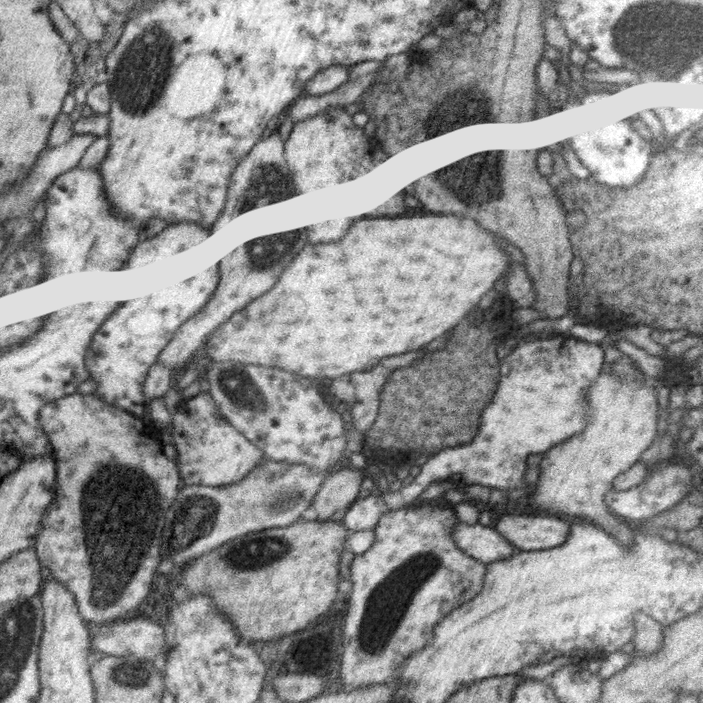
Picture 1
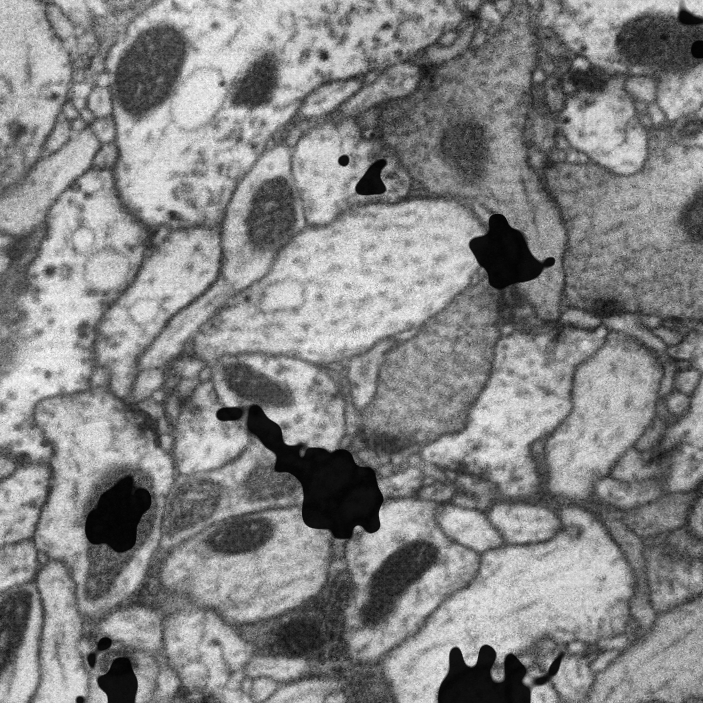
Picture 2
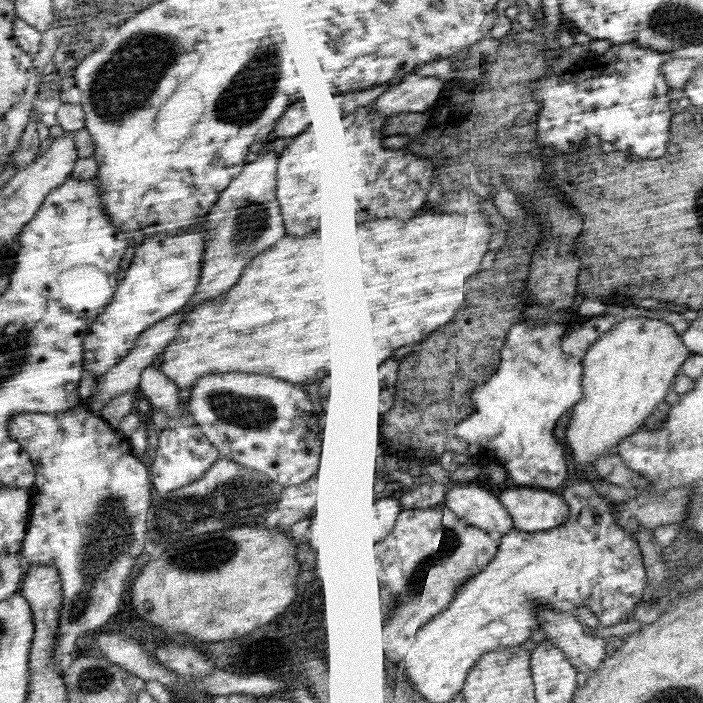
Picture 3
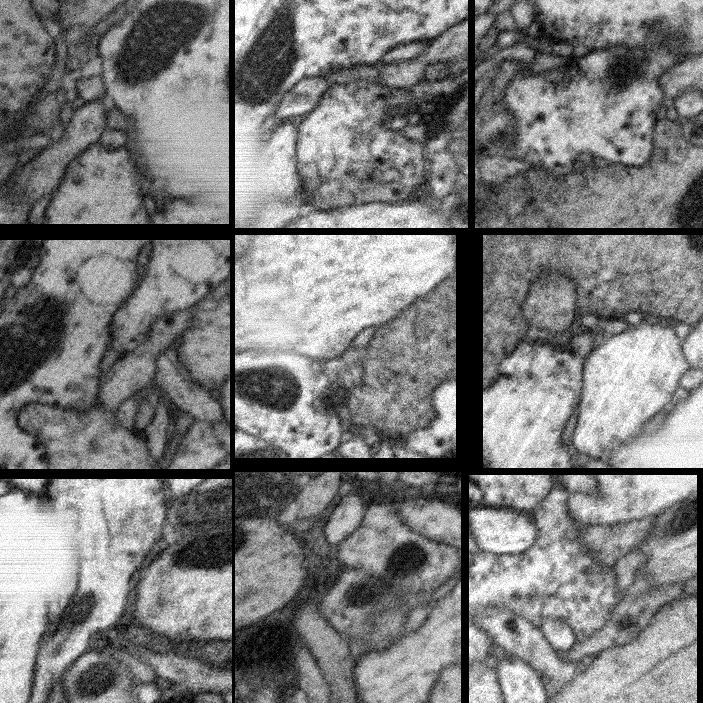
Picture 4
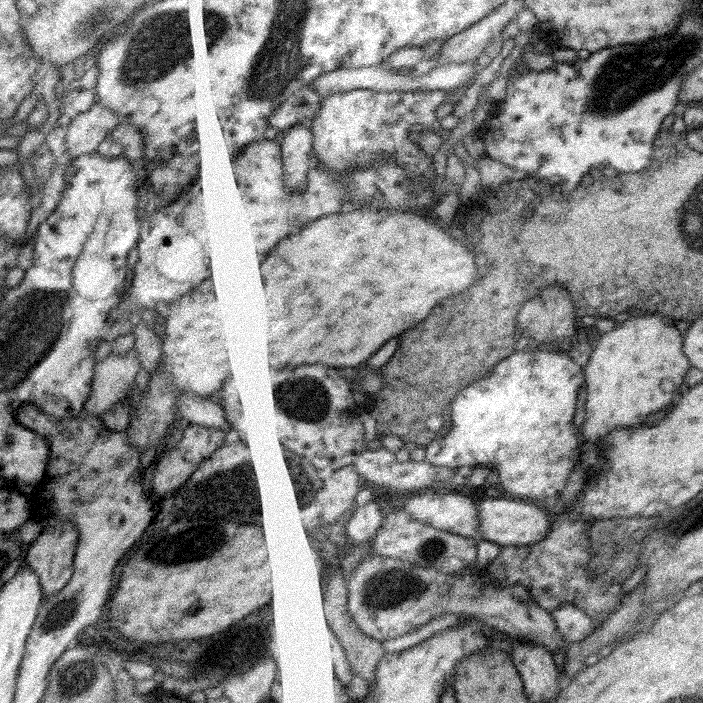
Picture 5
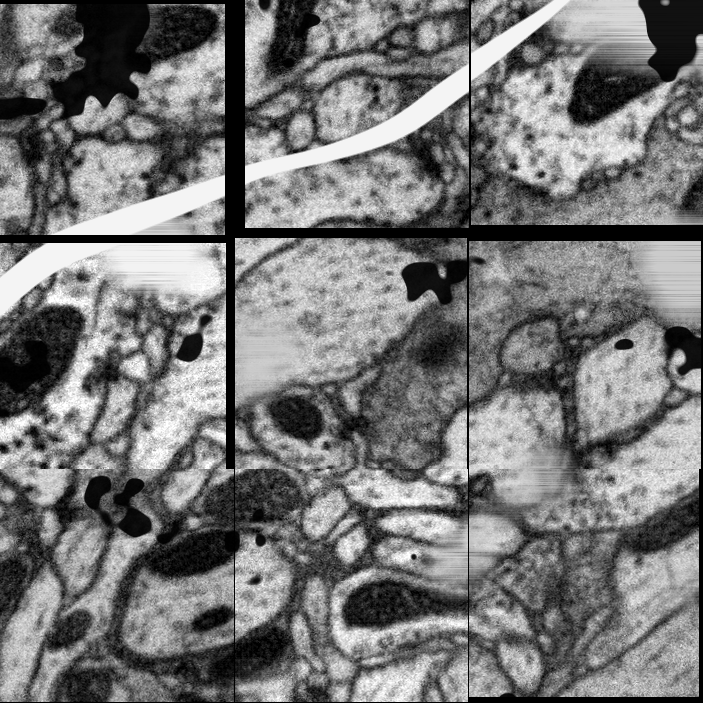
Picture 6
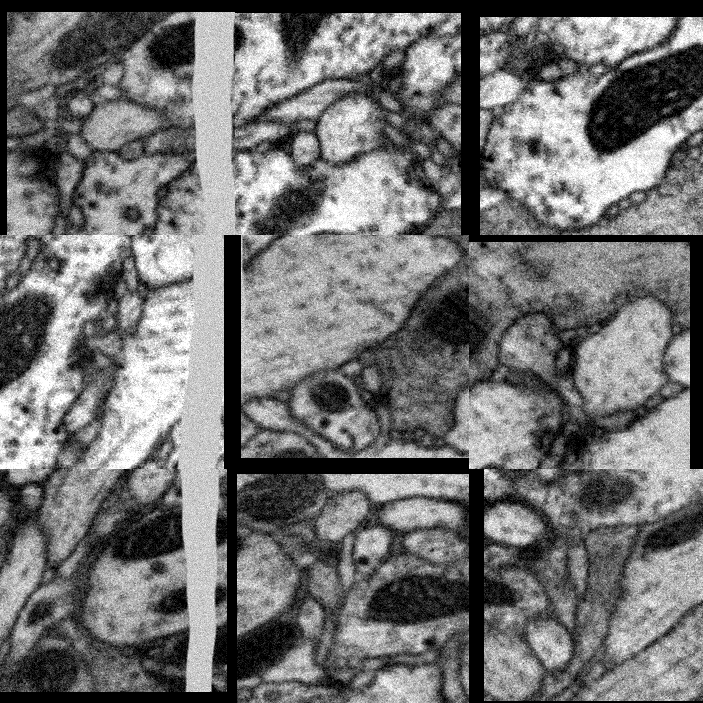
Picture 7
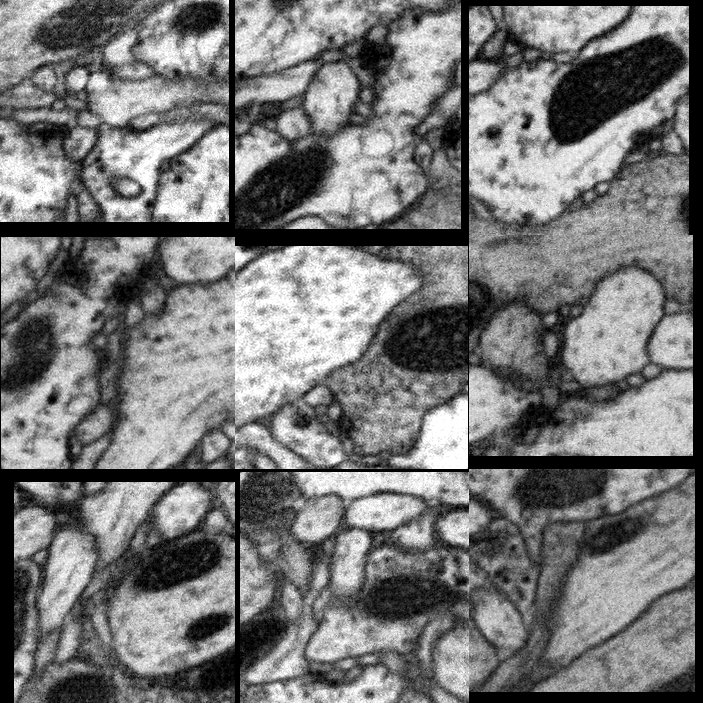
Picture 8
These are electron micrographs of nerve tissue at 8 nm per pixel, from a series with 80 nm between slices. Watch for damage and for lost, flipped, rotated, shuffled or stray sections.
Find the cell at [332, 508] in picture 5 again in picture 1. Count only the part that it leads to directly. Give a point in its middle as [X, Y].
[341, 489]

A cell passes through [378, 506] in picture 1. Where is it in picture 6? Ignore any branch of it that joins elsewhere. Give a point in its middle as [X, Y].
[348, 549]

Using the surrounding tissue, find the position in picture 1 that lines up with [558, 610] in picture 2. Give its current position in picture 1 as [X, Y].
[560, 617]

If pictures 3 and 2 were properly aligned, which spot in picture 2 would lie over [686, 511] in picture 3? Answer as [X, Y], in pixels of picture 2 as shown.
[673, 525]

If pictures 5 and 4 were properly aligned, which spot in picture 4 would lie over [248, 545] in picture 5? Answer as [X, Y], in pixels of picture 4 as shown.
[258, 545]

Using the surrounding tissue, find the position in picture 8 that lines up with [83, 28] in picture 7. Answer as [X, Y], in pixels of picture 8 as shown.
[84, 4]

